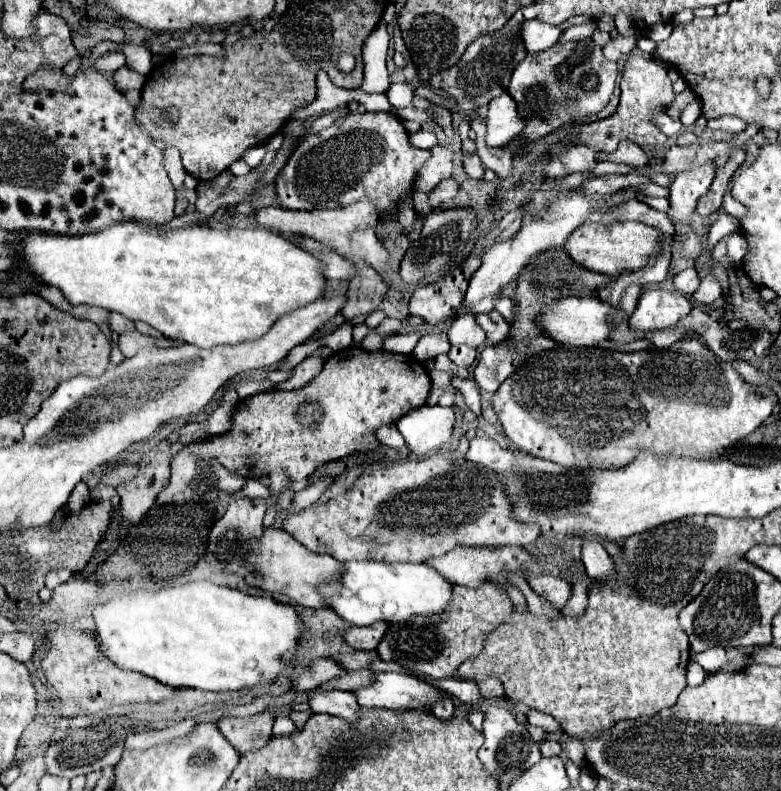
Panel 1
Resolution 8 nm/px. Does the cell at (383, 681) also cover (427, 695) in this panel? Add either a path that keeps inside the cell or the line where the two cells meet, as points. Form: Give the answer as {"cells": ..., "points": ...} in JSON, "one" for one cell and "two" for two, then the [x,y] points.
{"cells":"one","points":[[405,686]]}

